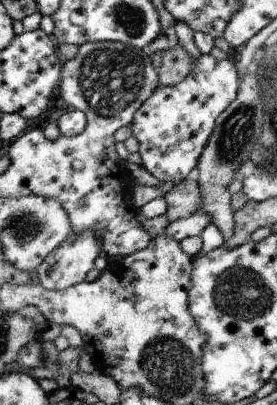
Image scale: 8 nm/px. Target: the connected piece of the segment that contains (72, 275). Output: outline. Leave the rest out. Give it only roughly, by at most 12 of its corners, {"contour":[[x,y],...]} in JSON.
{"contour":[[94,229],[72,233],[36,268],[40,284],[84,281],[103,255]]}

